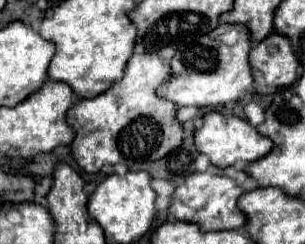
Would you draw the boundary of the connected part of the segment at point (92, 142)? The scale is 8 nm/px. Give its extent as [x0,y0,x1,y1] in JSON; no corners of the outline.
[66,55,182,173]

